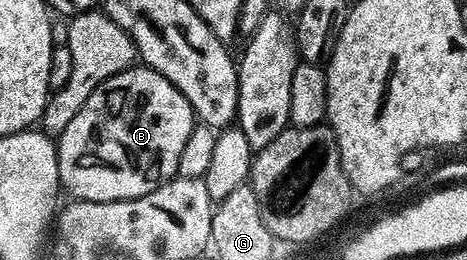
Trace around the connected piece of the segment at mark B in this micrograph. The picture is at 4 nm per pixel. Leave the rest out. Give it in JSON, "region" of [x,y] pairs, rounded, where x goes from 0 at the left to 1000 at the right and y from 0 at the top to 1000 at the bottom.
{"region":[[[291,250],[225,312],[122,535],[128,708],[180,781],[266,781],[270,765],[300,765],[383,673],[396,558],[405,558],[405,527],[420,500],[418,427],[394,365],[353,312],[345,281],[313,250]]]}

